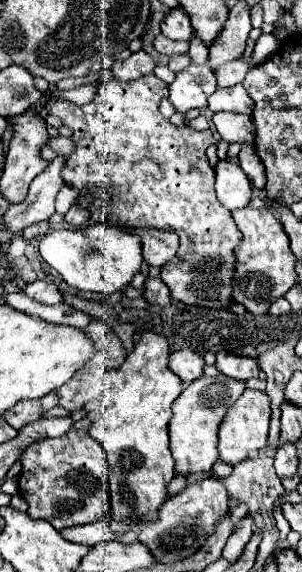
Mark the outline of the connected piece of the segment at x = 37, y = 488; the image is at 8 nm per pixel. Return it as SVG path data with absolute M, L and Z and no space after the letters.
M69 430L67 434L59 438L43 438L31 444L23 456L21 456L23 470L19 474L19 494L27 500L31 518L43 518L47 520L53 528L63 530L67 526L77 526L77 524L89 524L103 520L109 512L109 494L105 492L109 488L107 482L107 462L105 462L105 452L103 446L91 438L85 430Z

